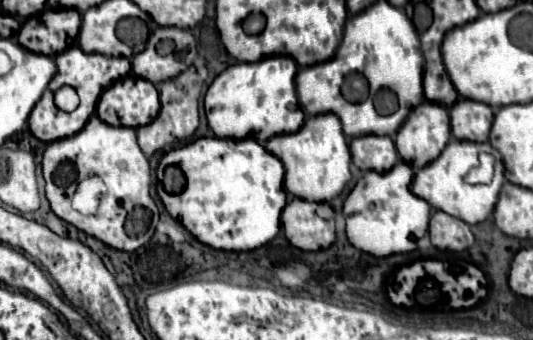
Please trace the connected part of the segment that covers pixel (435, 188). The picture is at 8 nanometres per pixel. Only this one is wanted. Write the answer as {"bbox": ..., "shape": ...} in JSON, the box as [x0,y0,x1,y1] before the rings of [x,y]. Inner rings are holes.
{"bbox":[412,140,504,224],"shape":[[[450,140],[446,144],[446,150],[442,150],[442,154],[430,162],[430,166],[424,166],[422,170],[418,170],[414,174],[414,182],[412,182],[412,190],[414,194],[418,194],[420,198],[424,198],[426,202],[430,202],[432,208],[442,210],[450,216],[456,216],[460,220],[464,220],[466,224],[478,224],[482,220],[486,220],[492,210],[494,204],[498,200],[498,192],[502,188],[504,182],[504,166],[502,160],[496,156],[496,178],[488,184],[488,186],[472,186],[466,184],[462,178],[466,174],[466,170],[478,166],[478,154],[480,152],[490,152],[490,154],[498,154],[490,144],[476,144],[476,142],[458,142],[458,140]]]}

